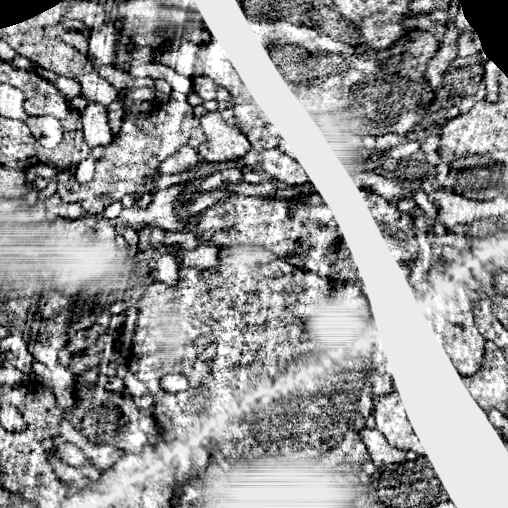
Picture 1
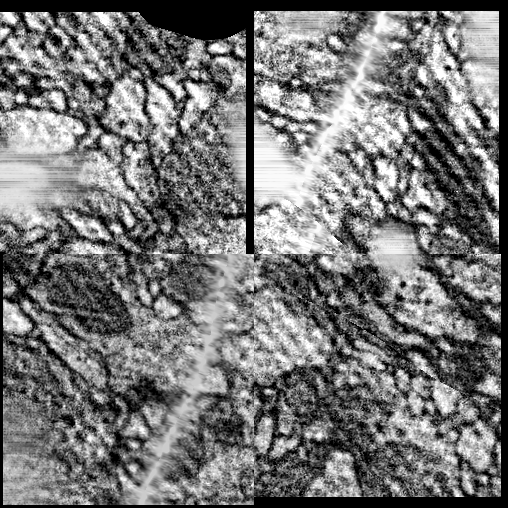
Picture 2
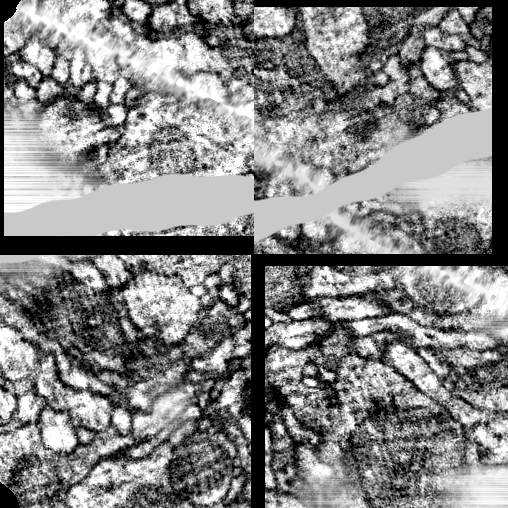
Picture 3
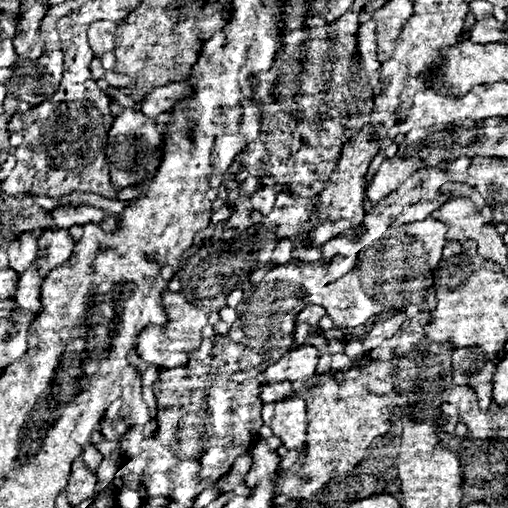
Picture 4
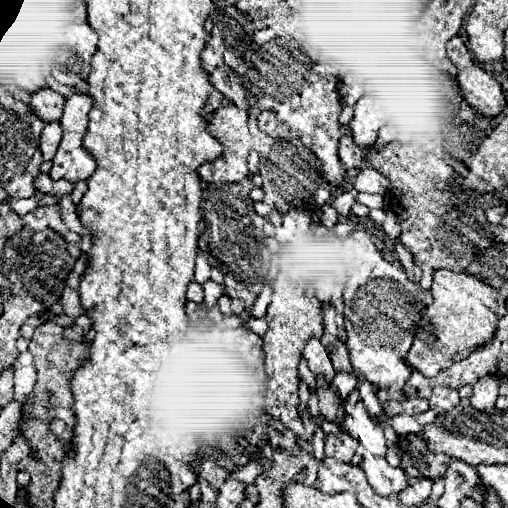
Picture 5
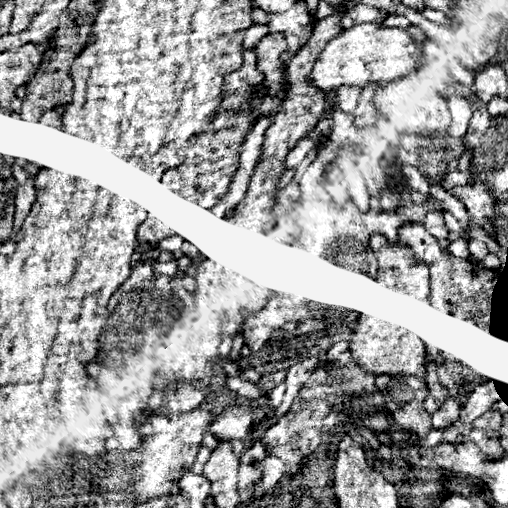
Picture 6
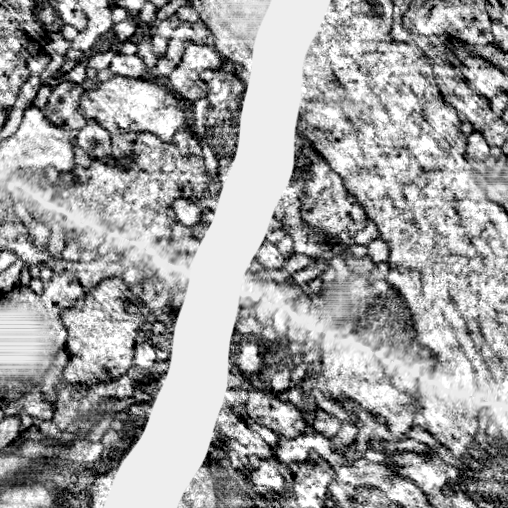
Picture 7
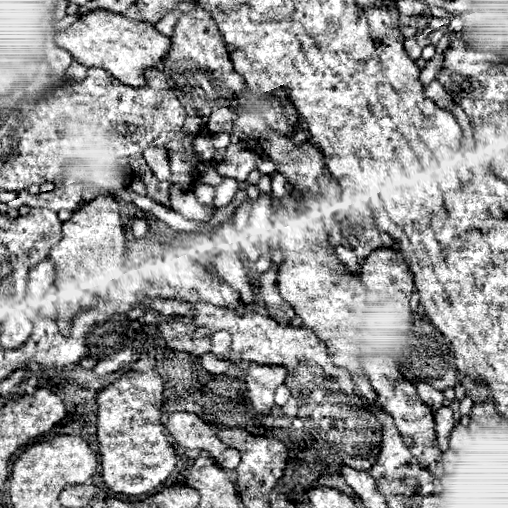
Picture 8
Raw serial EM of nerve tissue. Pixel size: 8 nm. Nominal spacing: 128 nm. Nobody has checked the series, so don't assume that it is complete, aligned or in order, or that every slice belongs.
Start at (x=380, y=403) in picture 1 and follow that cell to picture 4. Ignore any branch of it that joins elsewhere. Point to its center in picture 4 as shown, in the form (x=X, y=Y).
(x=366, y=34)

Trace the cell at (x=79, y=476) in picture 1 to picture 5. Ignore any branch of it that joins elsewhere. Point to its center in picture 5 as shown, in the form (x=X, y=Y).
(x=1, y=392)

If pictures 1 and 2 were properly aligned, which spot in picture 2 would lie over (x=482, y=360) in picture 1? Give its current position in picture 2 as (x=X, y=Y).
(x=111, y=131)

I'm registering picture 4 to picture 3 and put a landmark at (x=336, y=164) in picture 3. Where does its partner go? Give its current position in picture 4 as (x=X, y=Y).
(x=380, y=356)

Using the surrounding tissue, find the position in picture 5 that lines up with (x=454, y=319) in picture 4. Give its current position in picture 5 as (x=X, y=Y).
(x=462, y=298)

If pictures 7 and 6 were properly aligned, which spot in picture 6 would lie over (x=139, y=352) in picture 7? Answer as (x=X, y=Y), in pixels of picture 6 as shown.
(x=337, y=349)

